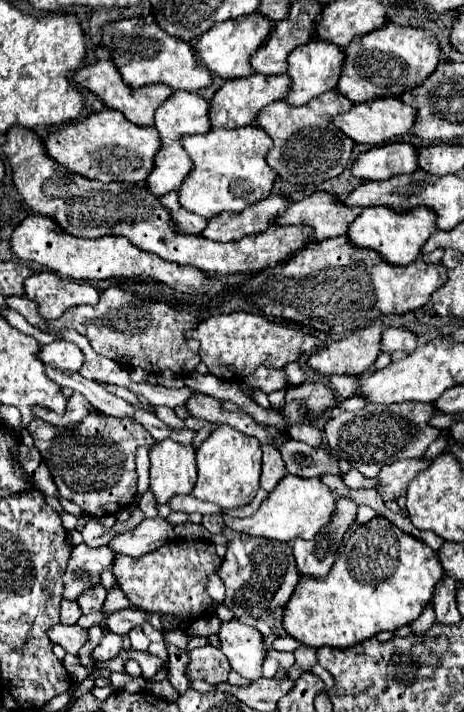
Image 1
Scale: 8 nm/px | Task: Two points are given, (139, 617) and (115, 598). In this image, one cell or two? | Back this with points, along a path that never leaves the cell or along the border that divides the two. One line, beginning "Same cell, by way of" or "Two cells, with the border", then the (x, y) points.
Two cells, with the border (107, 631), (107, 618), (109, 618), (109, 616), (113, 614), (113, 612), (118, 612), (119, 610), (124, 610), (125, 608), (134, 607)

